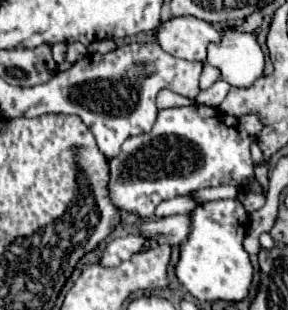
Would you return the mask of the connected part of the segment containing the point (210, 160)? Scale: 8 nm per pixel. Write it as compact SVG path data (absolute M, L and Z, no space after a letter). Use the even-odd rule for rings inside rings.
M196 105L164 109L158 113L150 133L128 137L122 145L122 153L108 159L108 189L114 207L150 215L160 199L172 199L216 185L246 185L254 177L250 143L260 135L262 123L258 115L244 115L242 119L224 117L226 115L214 107L208 107L204 113L198 111Z

